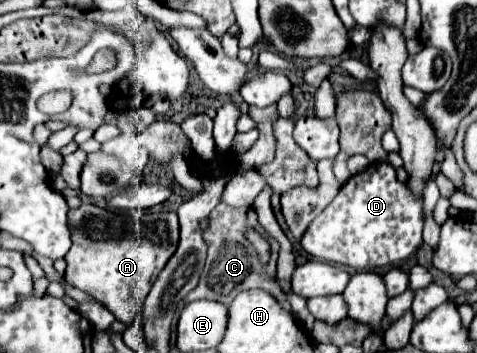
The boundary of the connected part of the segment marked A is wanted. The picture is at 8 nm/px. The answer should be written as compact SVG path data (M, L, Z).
M82 204L68 212L68 222L72 230L72 248L66 254L68 268L64 272L64 280L94 296L116 316L116 320L132 326L142 310L150 282L154 282L156 274L164 268L178 246L176 212L120 214L92 204Z

